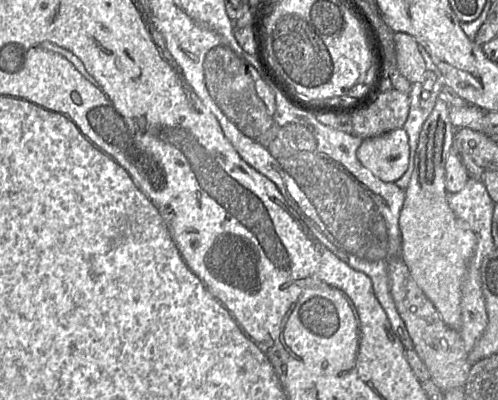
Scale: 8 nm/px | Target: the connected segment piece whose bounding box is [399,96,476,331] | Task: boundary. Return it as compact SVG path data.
M439 96L435 106L420 131L414 157L414 169L405 190L405 201L400 212L399 227L402 238L401 258L407 265L413 280L432 302L444 323L451 329L461 328L461 291L468 262L476 246L475 233L453 212L448 203L445 187L445 163L452 151L455 127L449 118L450 104Z

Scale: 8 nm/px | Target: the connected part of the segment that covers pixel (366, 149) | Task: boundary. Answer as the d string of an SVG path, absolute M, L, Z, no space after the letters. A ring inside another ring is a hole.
M403 128L366 138L357 150L360 163L386 183L400 179L409 166L409 137Z

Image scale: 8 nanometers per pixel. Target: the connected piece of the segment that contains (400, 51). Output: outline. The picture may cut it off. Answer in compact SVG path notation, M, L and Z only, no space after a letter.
M395 32L395 53L398 71L411 83L420 81L425 73L425 61L416 39L405 33Z

